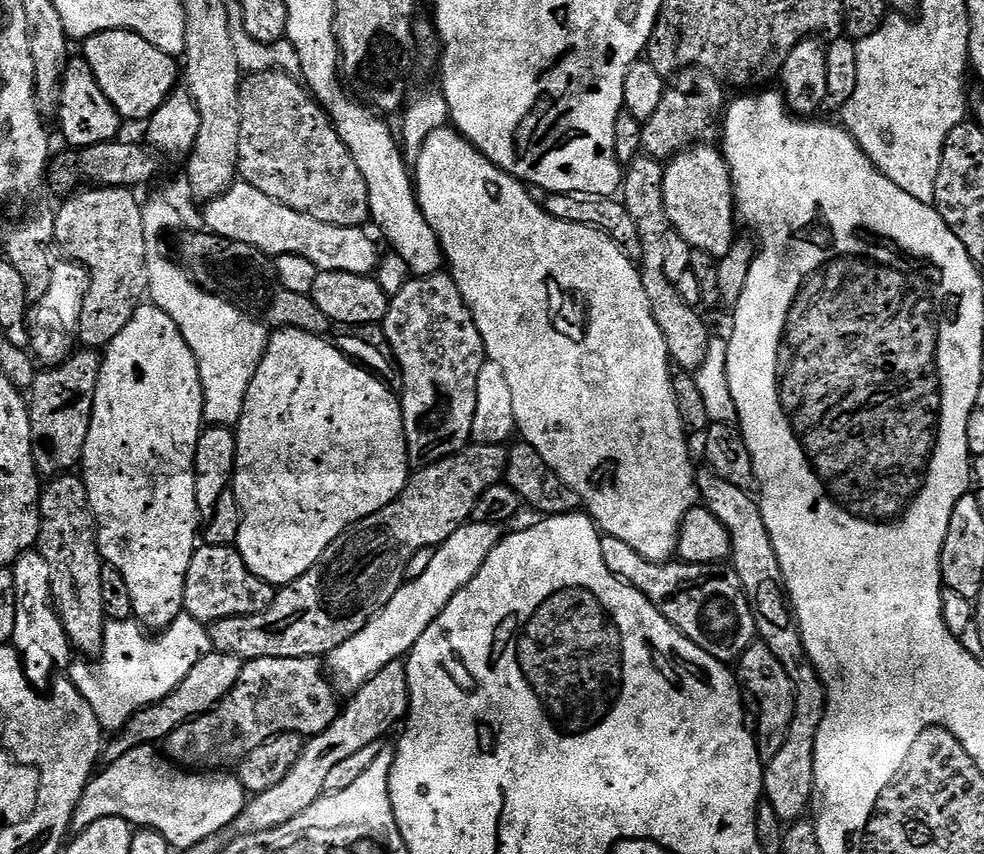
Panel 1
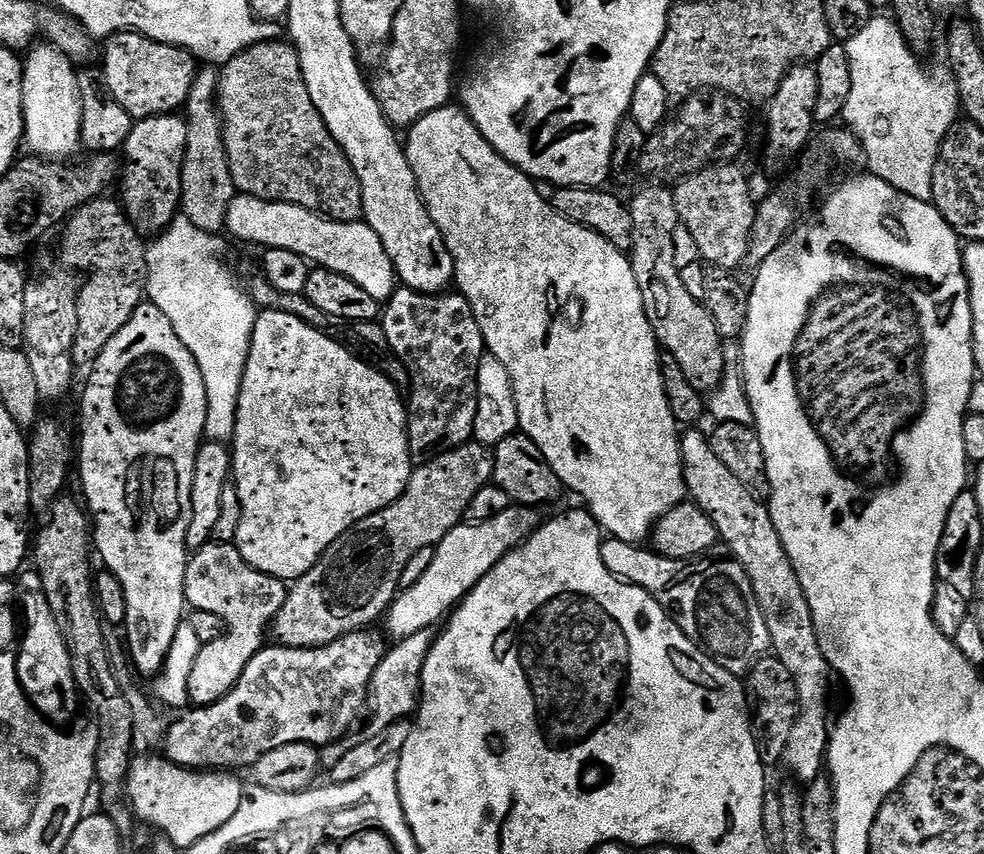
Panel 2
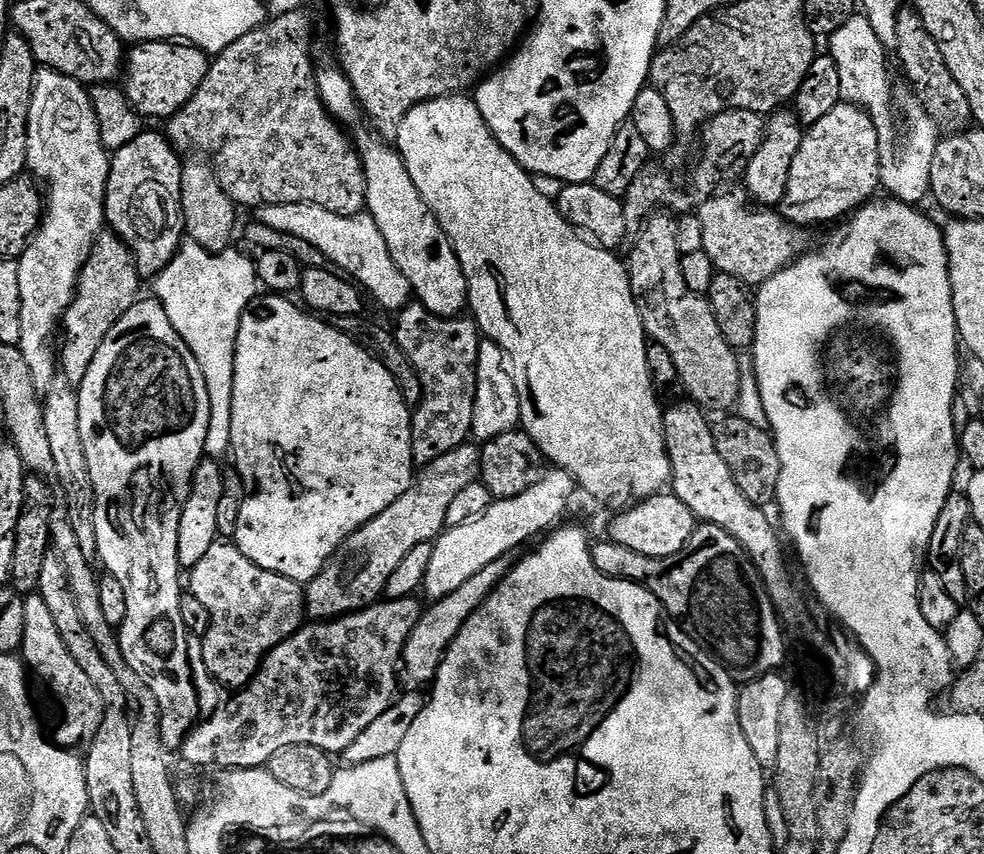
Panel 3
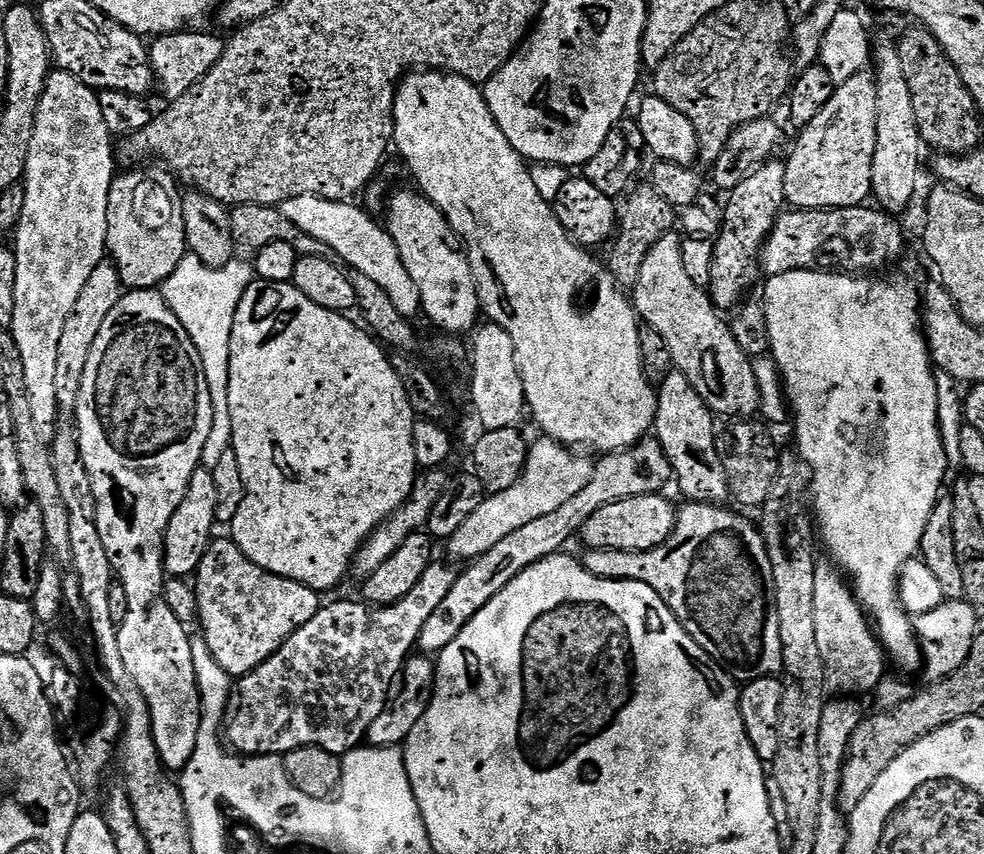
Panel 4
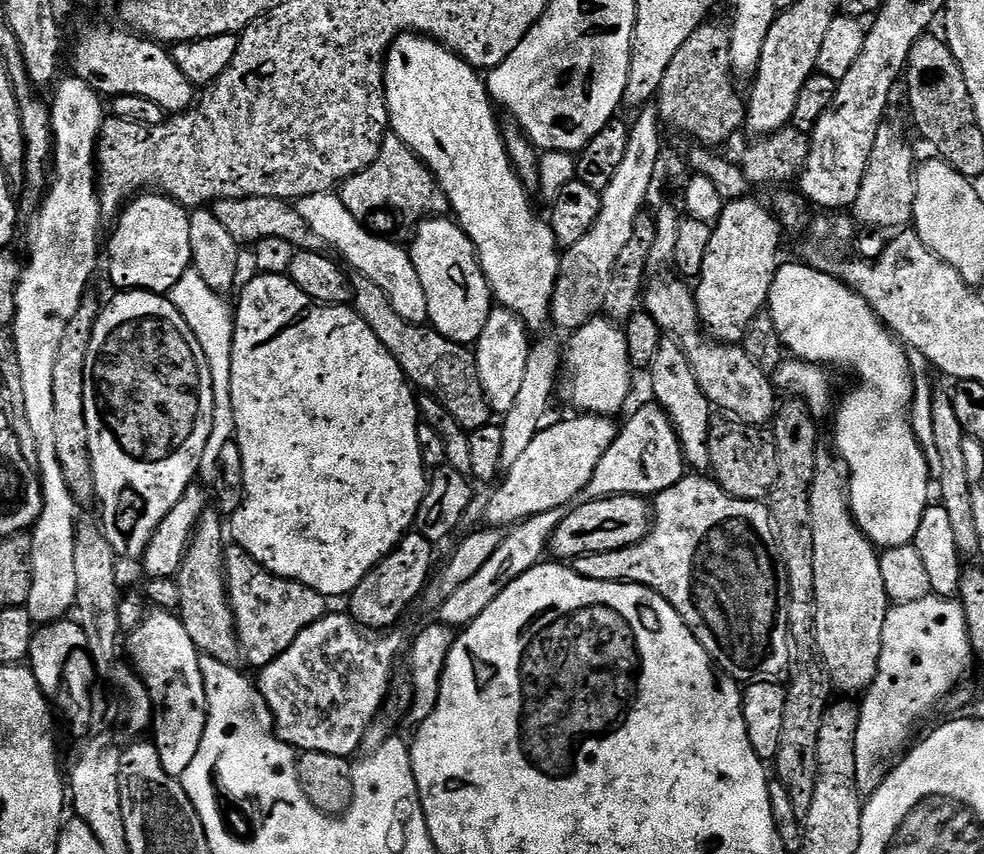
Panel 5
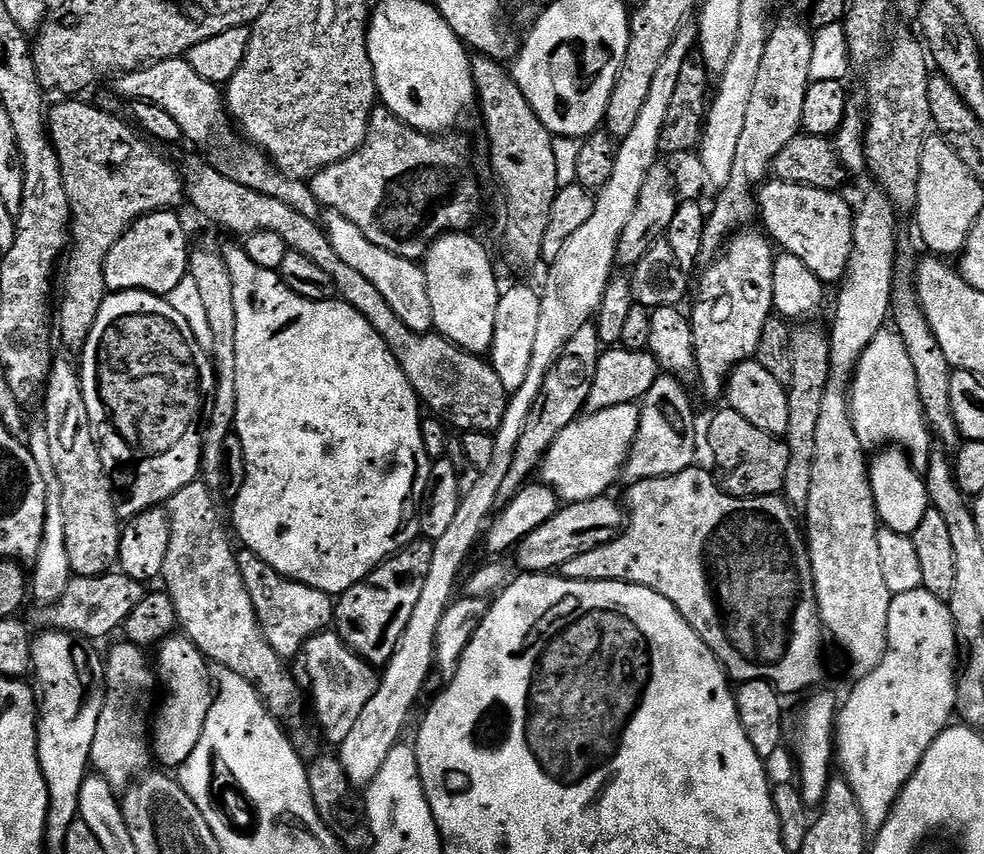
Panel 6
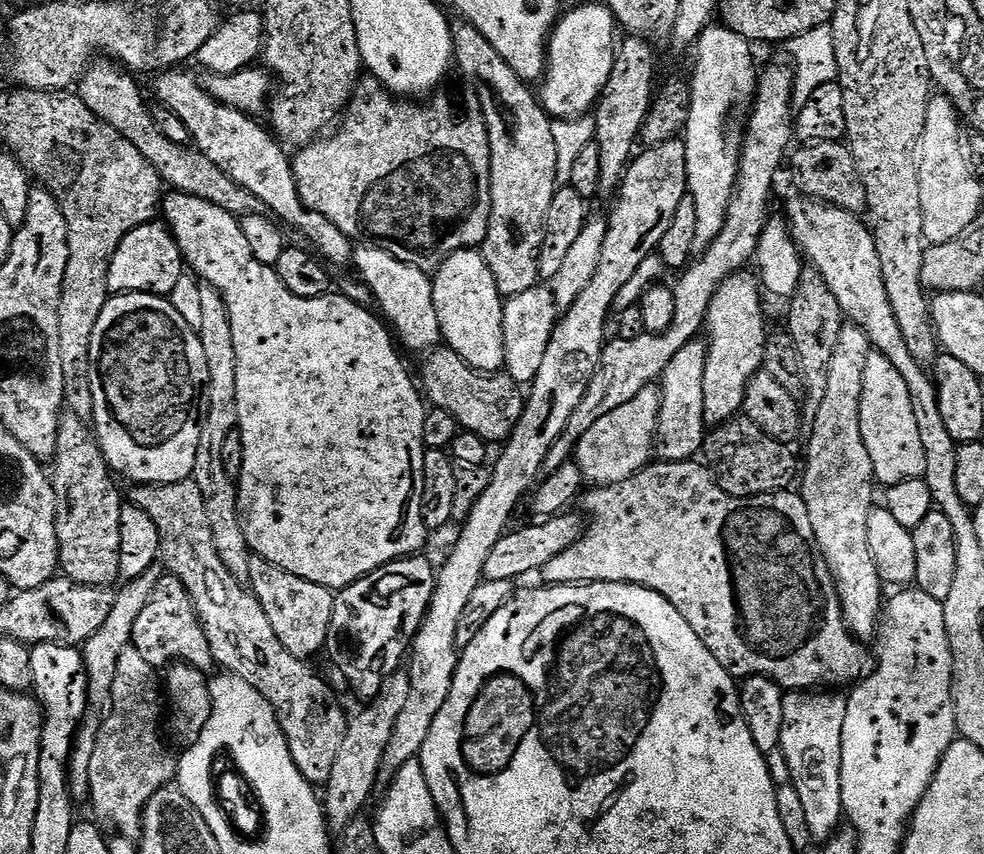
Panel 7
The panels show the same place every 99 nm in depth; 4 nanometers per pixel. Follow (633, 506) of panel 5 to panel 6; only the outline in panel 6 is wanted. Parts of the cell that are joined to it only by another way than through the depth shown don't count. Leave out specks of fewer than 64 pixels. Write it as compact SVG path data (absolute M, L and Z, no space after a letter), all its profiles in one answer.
M607 495L599 496L586 502L574 502L557 507L550 522L542 522L526 539L517 544L514 557L520 563L519 571L524 574L552 574L563 569L566 562L586 554L598 546L614 542L626 527L626 512Z

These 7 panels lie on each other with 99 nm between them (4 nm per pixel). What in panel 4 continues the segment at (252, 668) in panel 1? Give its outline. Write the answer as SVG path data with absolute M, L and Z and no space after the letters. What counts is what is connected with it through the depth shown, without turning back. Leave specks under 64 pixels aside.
M433 562L418 580L418 586L414 586L414 590L410 590L410 594L403 596L397 604L369 606L364 602L355 604L352 600L340 600L329 608L328 605L321 607L320 612L314 614L306 626L299 628L269 660L262 662L262 666L239 681L240 700L244 705L237 710L236 717L229 724L227 721L227 747L245 758L280 758L302 746L318 746L343 757L344 753L361 747L374 718L385 715L390 704L388 695L391 692L393 695L394 685L401 679L404 663L419 645L422 626L426 626L430 614L442 606L446 594L454 590L457 575L457 569L452 569L450 565Z

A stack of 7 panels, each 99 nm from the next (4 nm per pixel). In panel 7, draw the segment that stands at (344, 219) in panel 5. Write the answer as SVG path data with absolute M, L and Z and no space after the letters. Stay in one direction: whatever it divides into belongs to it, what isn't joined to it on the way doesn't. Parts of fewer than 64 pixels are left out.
M367 246L355 249L354 268L360 271L359 279L371 290L373 301L377 305L380 303L379 311L383 319L390 325L395 339L403 347L405 344L412 352L428 354L441 343L429 273L414 266L406 266L406 262L398 262L398 258L394 258L394 254L386 254L386 250Z

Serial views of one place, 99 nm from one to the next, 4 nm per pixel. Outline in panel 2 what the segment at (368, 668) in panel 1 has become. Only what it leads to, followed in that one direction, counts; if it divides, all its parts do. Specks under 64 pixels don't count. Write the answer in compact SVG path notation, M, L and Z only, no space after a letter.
M513 506L502 510L498 518L462 522L450 530L450 534L435 545L436 553L426 574L422 574L414 586L403 589L388 609L386 621L392 638L405 640L410 634L418 634L436 626L436 623L439 625L507 552L523 544L536 531L536 512L537 509L532 506Z

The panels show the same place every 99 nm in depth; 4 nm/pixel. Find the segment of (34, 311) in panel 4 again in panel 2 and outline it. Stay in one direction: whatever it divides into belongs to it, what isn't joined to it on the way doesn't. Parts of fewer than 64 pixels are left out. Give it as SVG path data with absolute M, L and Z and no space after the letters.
M40 42L27 49L22 82L22 106L24 138L27 147L30 146L36 151L33 153L64 162L75 157L76 151L81 151L82 98L78 86L78 68L69 56L62 54L62 50L58 50L53 44Z

